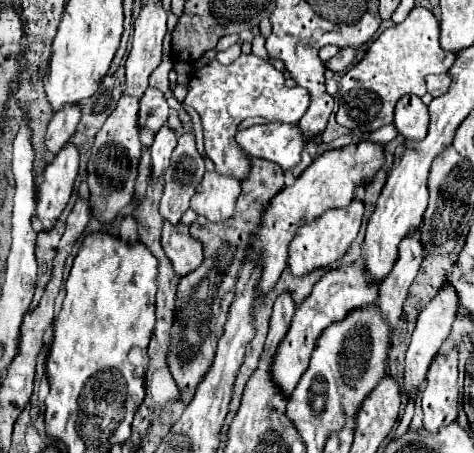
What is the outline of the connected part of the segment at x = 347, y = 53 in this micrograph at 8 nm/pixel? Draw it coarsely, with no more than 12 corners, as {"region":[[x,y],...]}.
{"region":[[342,48],[326,68],[342,72],[356,58],[354,48]]}

